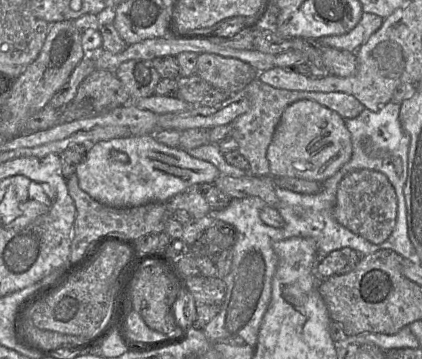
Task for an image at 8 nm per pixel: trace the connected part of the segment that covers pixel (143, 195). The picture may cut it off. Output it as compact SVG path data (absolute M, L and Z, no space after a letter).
M154 134L114 138L99 141L88 147L85 158L76 169L79 187L90 197L109 207L135 207L151 202L164 202L168 198L182 194L194 184L214 183L220 175L210 162L191 156L180 147L169 147L158 142Z

